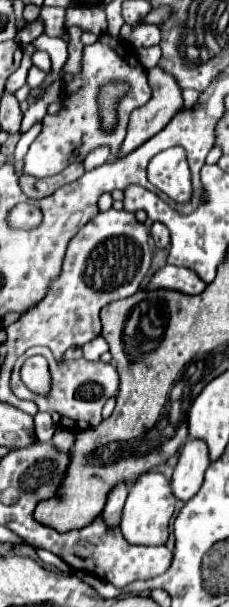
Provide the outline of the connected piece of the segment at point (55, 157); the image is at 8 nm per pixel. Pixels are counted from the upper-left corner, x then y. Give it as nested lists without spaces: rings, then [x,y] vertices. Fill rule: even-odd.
[[[103,35],[103,37],[99,37],[97,43],[87,45],[83,49],[83,71],[79,75],[67,75],[63,81],[65,81],[63,109],[57,115],[45,115],[43,129],[41,129],[39,137],[31,143],[31,147],[25,155],[25,165],[23,165],[25,175],[43,179],[43,177],[61,173],[75,159],[77,147],[109,145],[111,153],[115,155],[125,137],[125,127],[127,127],[127,119],[133,111],[133,105],[137,105],[137,107],[145,105],[151,97],[151,89],[147,85],[147,69],[139,63],[135,49],[129,43],[125,43],[121,37],[111,37],[111,35]],[[116,82],[128,85],[127,91],[129,92],[117,101],[115,127],[111,131],[103,131],[98,112],[100,89],[109,83]]]

